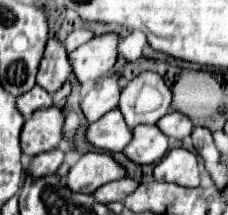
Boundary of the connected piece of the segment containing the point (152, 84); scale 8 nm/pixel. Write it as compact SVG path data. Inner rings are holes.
M141 73L121 91L119 111L133 129L139 123L157 123L169 113L171 91L157 73Z

